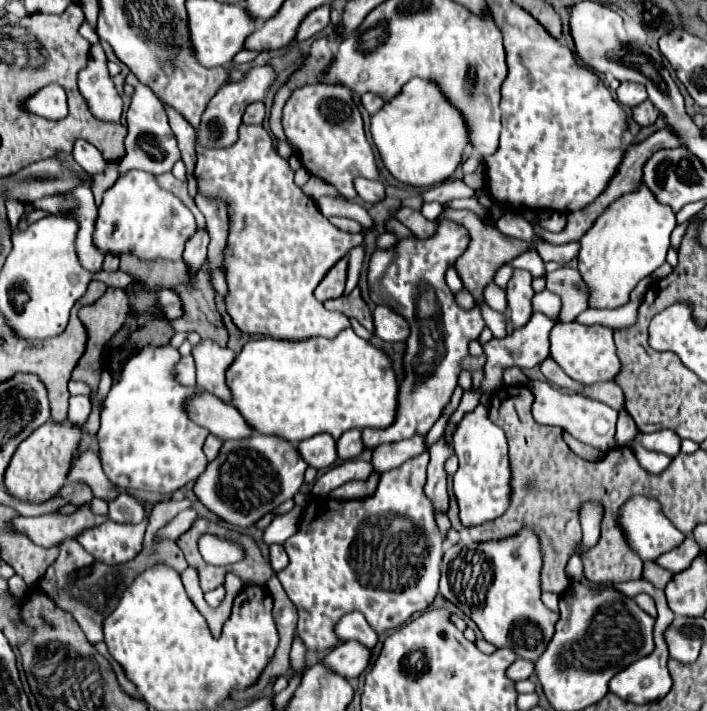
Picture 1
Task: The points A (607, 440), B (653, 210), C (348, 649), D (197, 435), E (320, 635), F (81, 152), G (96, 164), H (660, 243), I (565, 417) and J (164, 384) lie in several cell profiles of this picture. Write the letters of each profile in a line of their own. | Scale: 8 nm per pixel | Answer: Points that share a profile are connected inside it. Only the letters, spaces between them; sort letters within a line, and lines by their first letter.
A I
B H
C
D J
E
F G

